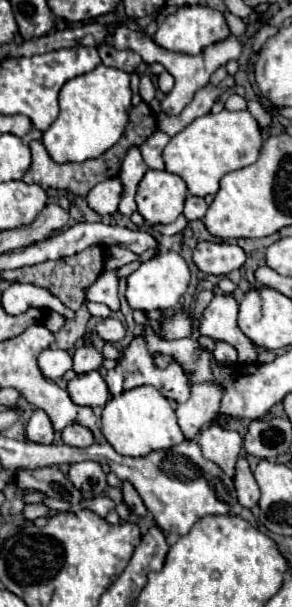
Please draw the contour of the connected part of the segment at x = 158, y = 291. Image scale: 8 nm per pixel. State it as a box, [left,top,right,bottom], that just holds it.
[126,251,190,311]

